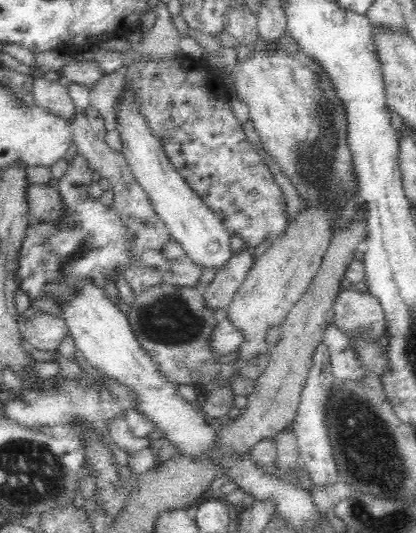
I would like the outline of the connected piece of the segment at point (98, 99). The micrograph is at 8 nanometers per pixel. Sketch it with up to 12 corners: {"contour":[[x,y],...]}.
{"contour":[[121,73],[101,74],[87,86],[90,105],[114,129],[112,105]]}

